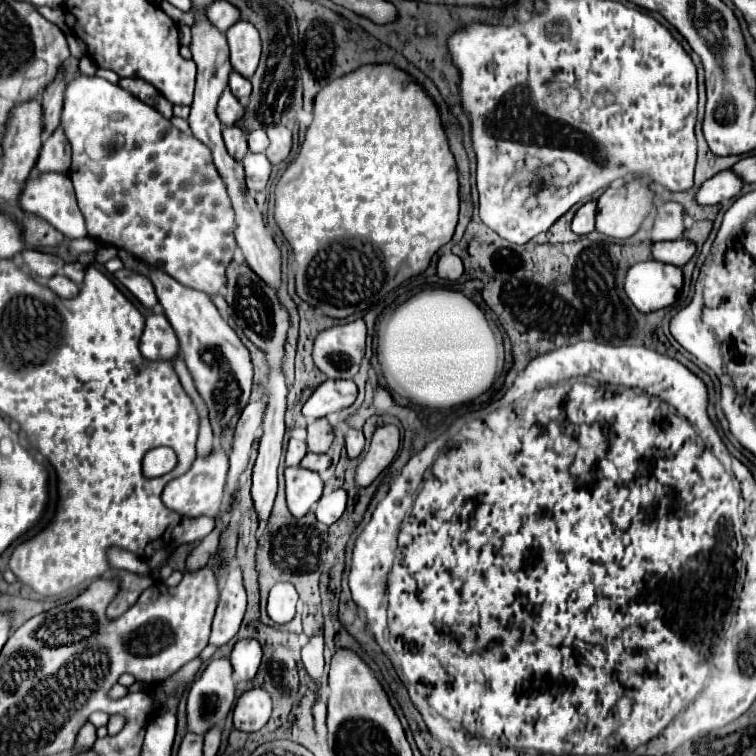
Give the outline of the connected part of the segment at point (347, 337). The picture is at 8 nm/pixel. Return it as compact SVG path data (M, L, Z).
M363 319L321 331L313 343L313 363L329 379L351 379L365 353Z

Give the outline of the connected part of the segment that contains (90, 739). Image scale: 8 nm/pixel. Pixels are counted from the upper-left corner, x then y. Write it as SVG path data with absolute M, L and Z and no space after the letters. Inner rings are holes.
M85 723L83 725L83 729L79 731L79 735L77 735L77 743L75 743L75 747L93 747L93 743L95 743L95 739L97 739L97 735L95 735L95 725L93 723Z

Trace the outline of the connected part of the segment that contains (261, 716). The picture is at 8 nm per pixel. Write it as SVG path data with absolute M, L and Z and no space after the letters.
M263 689L245 691L233 709L233 725L239 731L255 733L267 725L271 717L271 697Z

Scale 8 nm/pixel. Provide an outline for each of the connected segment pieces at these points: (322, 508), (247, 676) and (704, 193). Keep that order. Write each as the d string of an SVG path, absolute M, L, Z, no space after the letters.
M337 489L329 495L323 495L319 501L317 501L317 507L315 507L315 515L321 523L325 525L333 525L345 511L345 503L347 503L347 493L343 489Z
M243 639L237 641L237 645L231 651L231 667L235 681L251 681L259 669L261 663L261 645L255 639Z
M721 171L713 175L695 191L695 201L699 205L717 205L723 199L731 199L741 191L743 183L733 171Z

